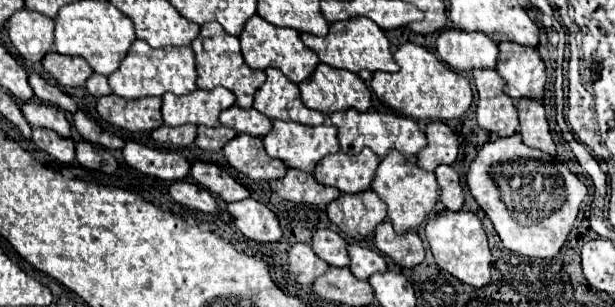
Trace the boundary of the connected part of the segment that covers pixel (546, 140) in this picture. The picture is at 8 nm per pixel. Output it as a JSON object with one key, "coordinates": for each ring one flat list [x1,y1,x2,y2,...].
{"coordinates":[[520,99,518,101,518,117,520,117,520,135,528,147,536,147,546,151,548,155,556,155,556,145,548,131,548,121,544,113,544,105,536,99]]}

